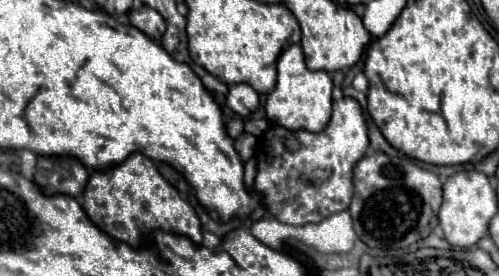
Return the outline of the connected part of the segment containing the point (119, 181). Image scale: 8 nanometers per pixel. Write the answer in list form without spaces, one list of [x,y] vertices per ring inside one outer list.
[[[133,153],[111,169],[93,171],[83,191],[83,209],[99,229],[107,227],[103,229],[107,235],[133,247],[139,243],[141,233],[153,229],[187,235],[195,243],[201,243],[201,223],[195,209],[181,199],[179,191],[161,177],[153,161],[141,153]]]

